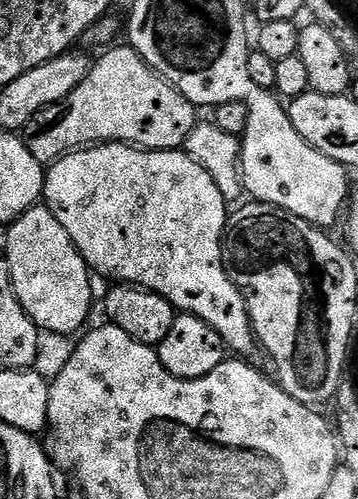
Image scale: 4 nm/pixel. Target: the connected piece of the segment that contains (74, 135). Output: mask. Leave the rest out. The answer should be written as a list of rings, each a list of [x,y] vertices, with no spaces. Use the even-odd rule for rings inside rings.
[[[114,46],[103,51],[99,55],[103,56],[91,63],[90,72],[84,78],[84,82],[80,82],[80,86],[76,86],[76,90],[72,90],[68,98],[40,110],[40,114],[30,119],[24,129],[24,139],[28,150],[32,150],[32,158],[36,158],[36,162],[49,166],[67,152],[103,142],[132,144],[155,152],[178,150],[185,145],[196,123],[195,105],[190,104],[188,98],[184,98],[184,94],[180,94],[180,90],[172,87],[163,76],[153,72],[134,48],[118,47]]]

